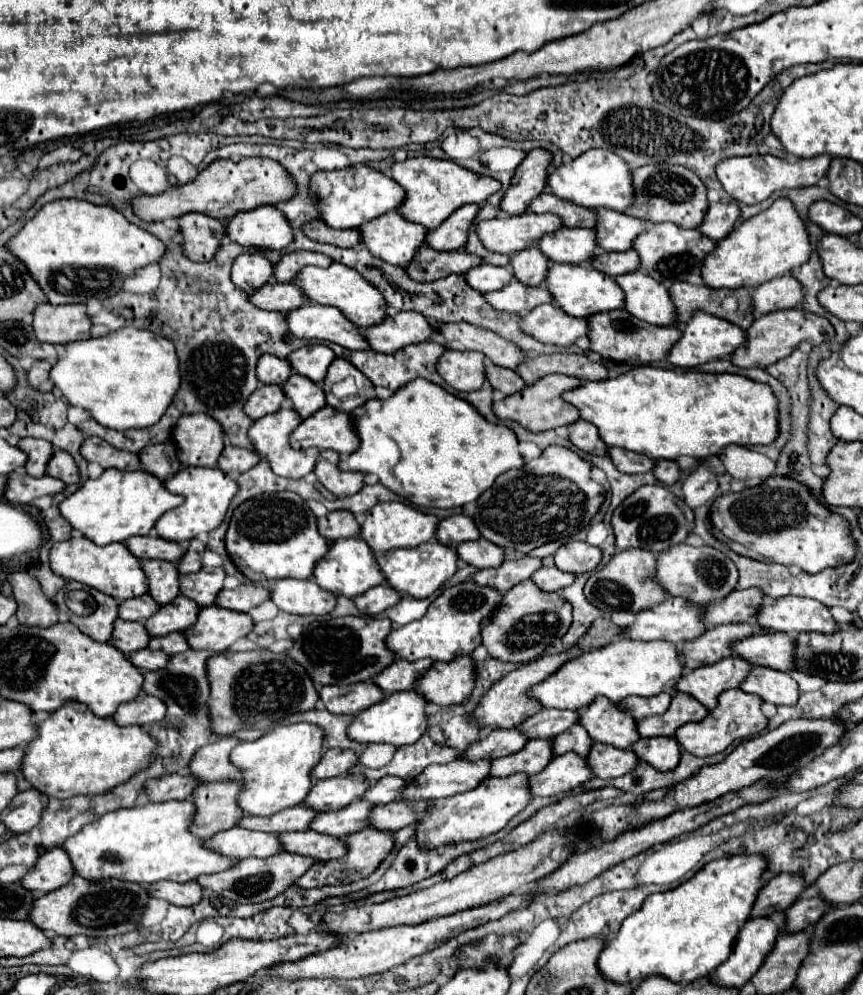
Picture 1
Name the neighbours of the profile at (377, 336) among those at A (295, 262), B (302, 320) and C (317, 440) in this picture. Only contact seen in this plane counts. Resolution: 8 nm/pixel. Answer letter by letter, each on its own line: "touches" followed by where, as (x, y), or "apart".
A: apart
B: touches (365, 338)
C: apart

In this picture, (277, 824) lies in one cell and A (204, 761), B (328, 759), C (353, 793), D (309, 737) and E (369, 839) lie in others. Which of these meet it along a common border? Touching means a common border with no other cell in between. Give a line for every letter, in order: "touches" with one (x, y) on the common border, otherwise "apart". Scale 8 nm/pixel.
A: apart
B: apart
C: touches (309, 808)
D: touches (273, 813)
E: apart

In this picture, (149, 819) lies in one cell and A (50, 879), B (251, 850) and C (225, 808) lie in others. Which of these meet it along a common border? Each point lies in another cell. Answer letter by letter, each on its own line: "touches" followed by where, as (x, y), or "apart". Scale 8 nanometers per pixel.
A: touches (69, 859)
B: touches (218, 852)
C: touches (192, 822)

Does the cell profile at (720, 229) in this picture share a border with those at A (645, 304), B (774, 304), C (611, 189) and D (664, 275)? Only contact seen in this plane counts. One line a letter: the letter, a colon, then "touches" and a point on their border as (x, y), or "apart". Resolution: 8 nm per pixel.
A: apart
B: apart
C: apart
D: touches (706, 236)

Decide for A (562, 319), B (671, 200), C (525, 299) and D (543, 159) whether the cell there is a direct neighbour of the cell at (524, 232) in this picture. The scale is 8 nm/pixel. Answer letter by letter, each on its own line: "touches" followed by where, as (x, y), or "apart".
A: apart
B: apart
C: apart
D: touches (514, 214)

